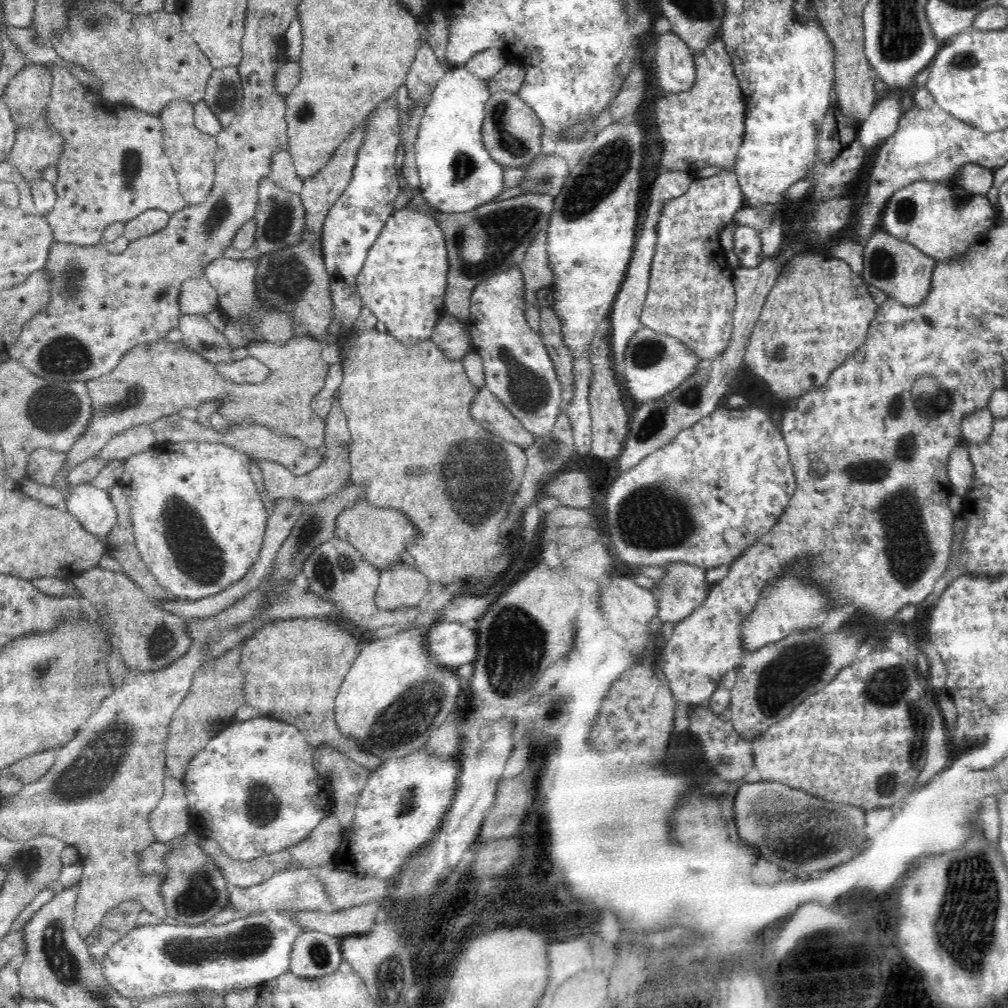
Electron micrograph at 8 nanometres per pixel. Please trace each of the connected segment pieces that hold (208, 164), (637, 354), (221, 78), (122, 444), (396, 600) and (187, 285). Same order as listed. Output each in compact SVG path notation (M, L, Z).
M172 100L160 116L164 140L164 153L174 169L175 177L180 184L180 192L187 204L200 204L210 194L215 181L214 157L217 150L215 136L206 134L194 124L195 105L182 100Z
M642 328L630 339L625 353L624 378L628 386L628 392L638 402L645 403L649 400L666 396L674 388L678 388L683 380L692 376L702 362L692 350L686 347L684 342L662 333L656 333L654 329Z
M239 68L214 69L206 88L205 102L222 123L222 128L226 128L242 109L242 100L243 85Z
M141 424L113 436L98 457L106 462L114 459L124 461L139 452L152 450L157 443L156 433L150 429L150 425Z
M402 562L380 571L380 584L374 597L379 609L391 611L398 607L415 607L428 600L428 584L425 574L410 569Z
M205 276L188 278L182 282L180 296L178 296L181 314L200 314L206 317L214 306L219 304L217 290Z

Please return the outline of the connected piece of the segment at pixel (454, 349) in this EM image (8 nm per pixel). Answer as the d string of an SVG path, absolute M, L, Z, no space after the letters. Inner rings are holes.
M444 312L434 326L431 338L449 360L460 361L473 350L467 326L454 315Z

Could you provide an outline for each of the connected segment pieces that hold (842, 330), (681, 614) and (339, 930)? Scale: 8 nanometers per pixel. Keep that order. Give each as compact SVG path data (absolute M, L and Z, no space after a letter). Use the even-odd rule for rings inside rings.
M811 251L796 255L785 264L776 284L772 287L766 302L763 304L760 316L746 345L745 366L754 376L758 377L762 382L766 382L769 386L768 390L772 390L780 400L798 400L803 394L826 384L830 373L834 372L835 368L838 368L838 364L844 364L848 360L847 358L865 343L870 323L876 316L876 310L877 304L872 299L863 277L854 273L843 259L830 256L827 253Z
M671 562L663 569L664 576L656 580L657 586L652 590L658 601L656 620L658 624L675 627L674 623L686 620L703 603L712 585L706 581L706 569L686 562Z
M362 904L335 913L326 912L326 909L294 912L294 917L298 919L296 923L306 931L324 932L340 938L368 933L374 926L374 916L374 904Z

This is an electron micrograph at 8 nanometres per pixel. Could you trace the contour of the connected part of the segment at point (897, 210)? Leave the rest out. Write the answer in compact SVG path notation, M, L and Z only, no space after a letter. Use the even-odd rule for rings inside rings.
M917 180L898 189L883 208L879 227L890 236L913 244L936 263L964 254L974 244L974 240L992 226L993 219L998 215L988 196L982 193L971 193L967 201L956 204L951 187L946 181L934 183Z

